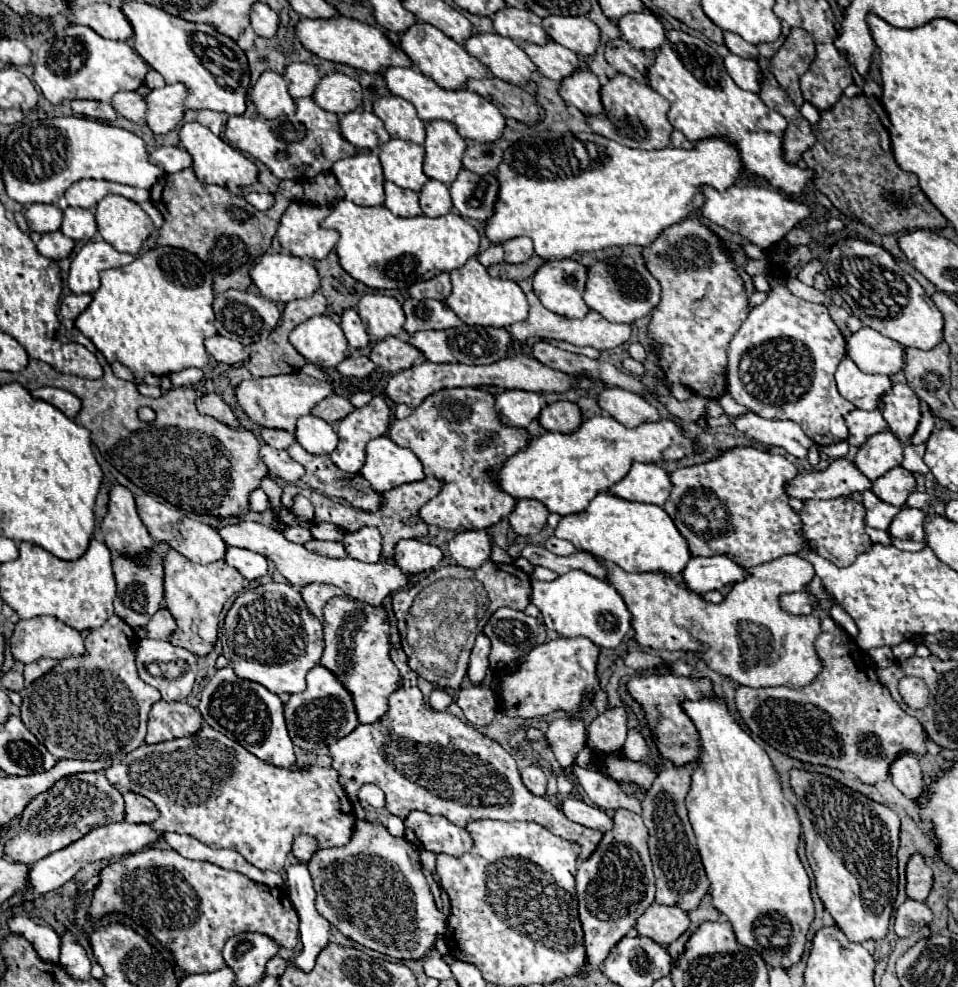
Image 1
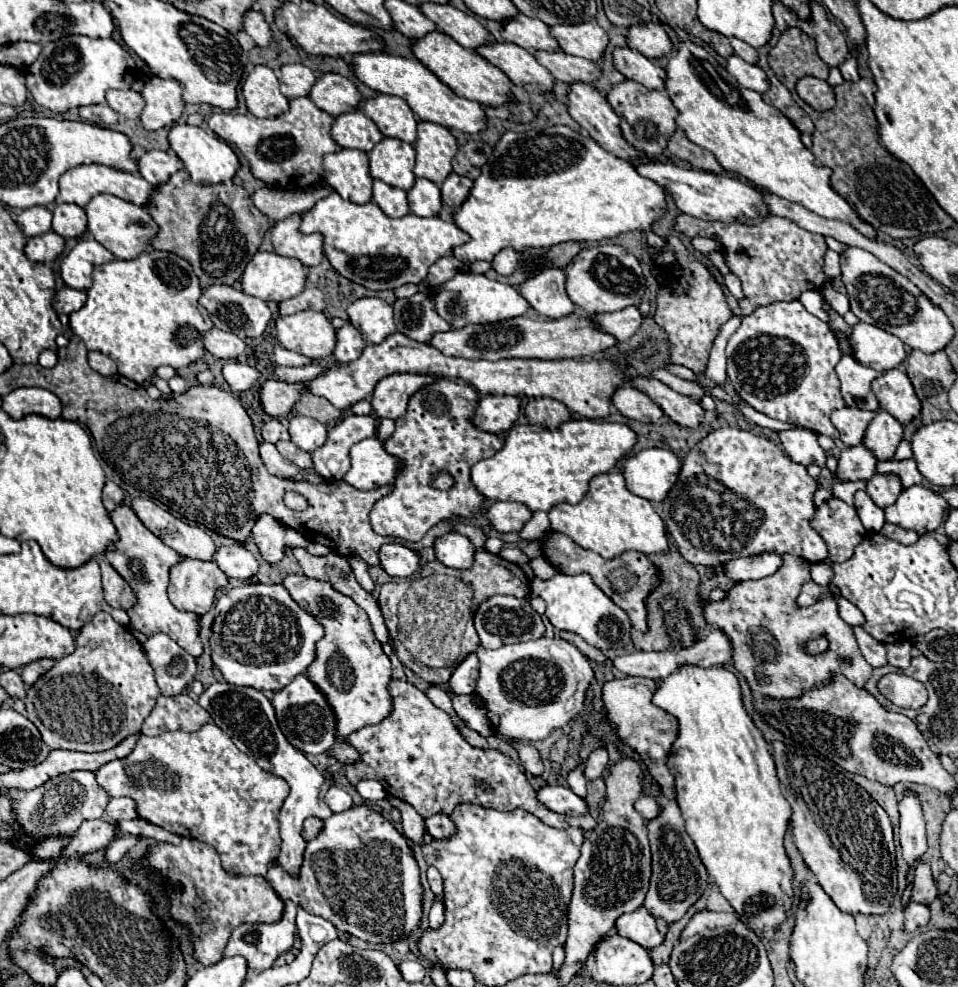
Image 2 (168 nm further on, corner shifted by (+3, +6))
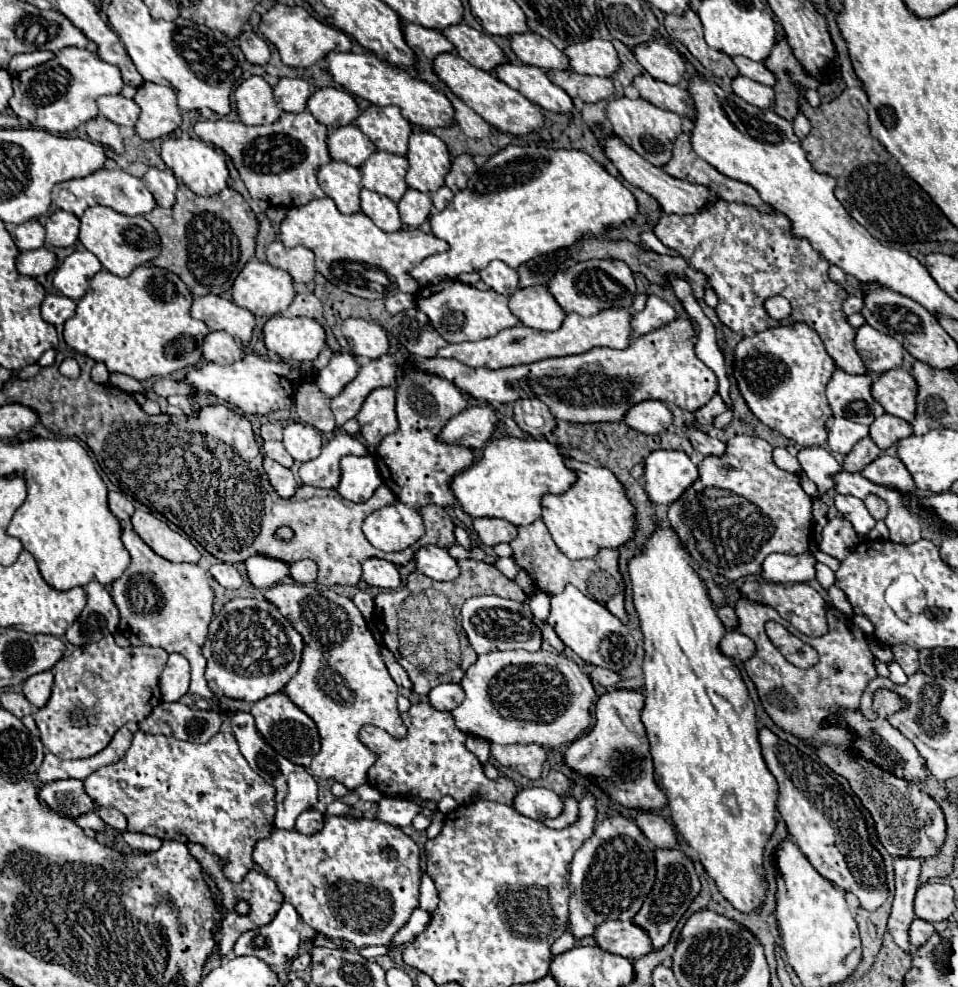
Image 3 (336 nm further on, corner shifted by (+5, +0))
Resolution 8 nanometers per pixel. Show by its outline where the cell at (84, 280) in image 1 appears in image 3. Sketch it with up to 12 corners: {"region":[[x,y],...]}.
{"region":[[75,251],[55,271],[53,287],[79,301],[99,273],[93,253]]}

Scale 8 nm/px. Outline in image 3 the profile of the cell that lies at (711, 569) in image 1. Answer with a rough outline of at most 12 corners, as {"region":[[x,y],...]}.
{"region":[[813,547],[803,555],[773,553],[761,575],[773,583],[815,579]]}

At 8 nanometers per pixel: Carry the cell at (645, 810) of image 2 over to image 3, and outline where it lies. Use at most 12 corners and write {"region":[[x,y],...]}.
{"region":[[639,813],[637,827],[657,849],[675,849],[671,825],[657,813]]}

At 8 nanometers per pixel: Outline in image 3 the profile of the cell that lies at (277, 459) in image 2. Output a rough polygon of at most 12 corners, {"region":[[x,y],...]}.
{"region":[[265,457],[263,467],[279,497],[289,499],[297,481],[287,467]]}

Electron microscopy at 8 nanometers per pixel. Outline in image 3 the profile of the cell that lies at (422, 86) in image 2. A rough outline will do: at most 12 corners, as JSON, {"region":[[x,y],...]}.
{"region":[[373,53],[325,55],[333,81],[373,105],[397,105],[425,129],[453,125],[429,83]]}

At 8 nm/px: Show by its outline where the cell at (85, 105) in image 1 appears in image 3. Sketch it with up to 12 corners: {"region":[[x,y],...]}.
{"region":[[105,117],[85,123],[93,143],[123,155],[119,127]]}

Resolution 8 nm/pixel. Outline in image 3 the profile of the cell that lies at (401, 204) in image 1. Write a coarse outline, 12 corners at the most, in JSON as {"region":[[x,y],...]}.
{"region":[[361,189],[361,211],[383,231],[403,227],[397,205]]}

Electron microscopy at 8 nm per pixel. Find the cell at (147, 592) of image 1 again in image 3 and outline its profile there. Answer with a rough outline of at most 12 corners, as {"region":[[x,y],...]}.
{"region":[[97,581],[85,587],[87,605],[63,635],[75,647],[115,633],[119,611]]}

